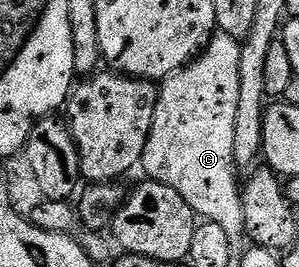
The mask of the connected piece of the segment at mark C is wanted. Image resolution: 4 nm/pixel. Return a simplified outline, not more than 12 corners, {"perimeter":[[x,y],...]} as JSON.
{"perimeter":[[239,40],[160,80],[139,164],[234,249]]}

